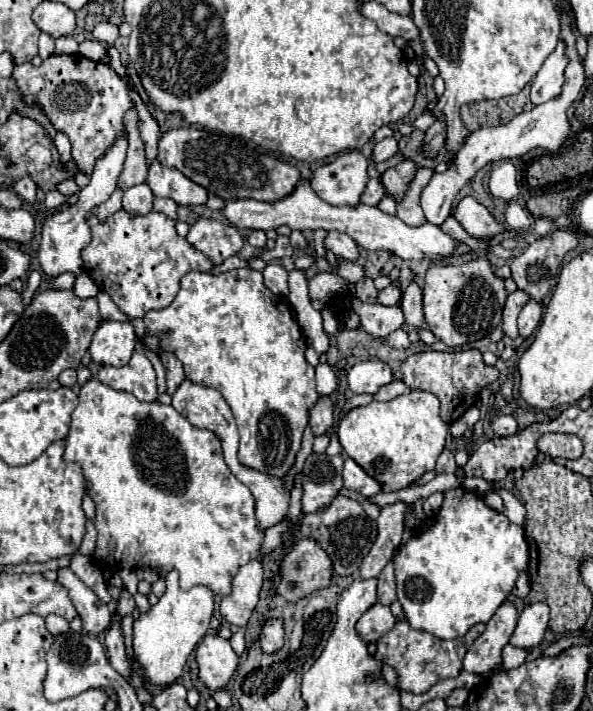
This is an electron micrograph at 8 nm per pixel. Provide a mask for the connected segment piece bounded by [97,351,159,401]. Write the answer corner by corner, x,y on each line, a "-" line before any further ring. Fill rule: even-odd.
137,351
123,367
103,365
97,373
97,379
113,389
133,393
139,401
155,401
159,395
155,383
155,369
149,359

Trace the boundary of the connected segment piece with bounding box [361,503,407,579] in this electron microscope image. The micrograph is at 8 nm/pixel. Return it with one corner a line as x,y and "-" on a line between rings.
395,503
395,505
387,505
381,509
381,515
377,519
379,533
369,555
361,563
361,579
377,577
383,571
383,567
391,561
391,557
395,555
395,549
399,547
401,537
403,537
405,509
407,509
405,503

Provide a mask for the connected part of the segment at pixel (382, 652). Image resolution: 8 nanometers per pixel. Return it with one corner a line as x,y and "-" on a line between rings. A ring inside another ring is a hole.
403,621
403,623
395,623
395,627
377,641
375,657
379,661
387,661
389,665
393,665
397,669
401,691
425,693
435,683
459,675
459,671
463,667
463,657
467,653
467,645
471,645
483,631
485,631
485,625
477,623
475,627
471,627
467,631
465,637
453,639
453,641
443,641
443,639
433,637
431,633
417,631
407,621

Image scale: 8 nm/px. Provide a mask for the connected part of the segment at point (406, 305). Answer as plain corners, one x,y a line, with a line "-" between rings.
413,279
409,287
403,293
403,315
405,323
415,325
415,327
425,327
425,317
423,317
423,305
421,305
421,285

